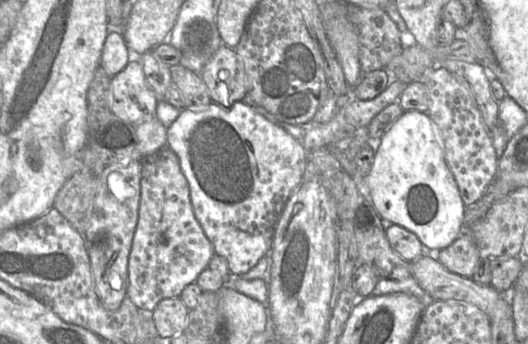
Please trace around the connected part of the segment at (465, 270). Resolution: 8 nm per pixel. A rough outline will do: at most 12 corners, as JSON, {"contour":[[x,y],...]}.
{"contour":[[470,232],[438,251],[450,272],[471,278],[481,259]]}

